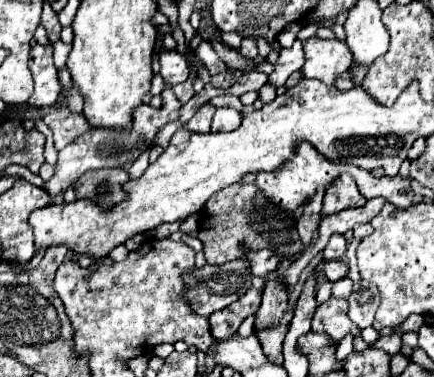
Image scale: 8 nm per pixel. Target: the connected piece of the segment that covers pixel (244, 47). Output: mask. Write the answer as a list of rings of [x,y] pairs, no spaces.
[[[243,39],[243,41],[241,41],[239,51],[241,51],[241,55],[243,55],[243,57],[254,59],[258,56],[256,41],[254,39]]]

